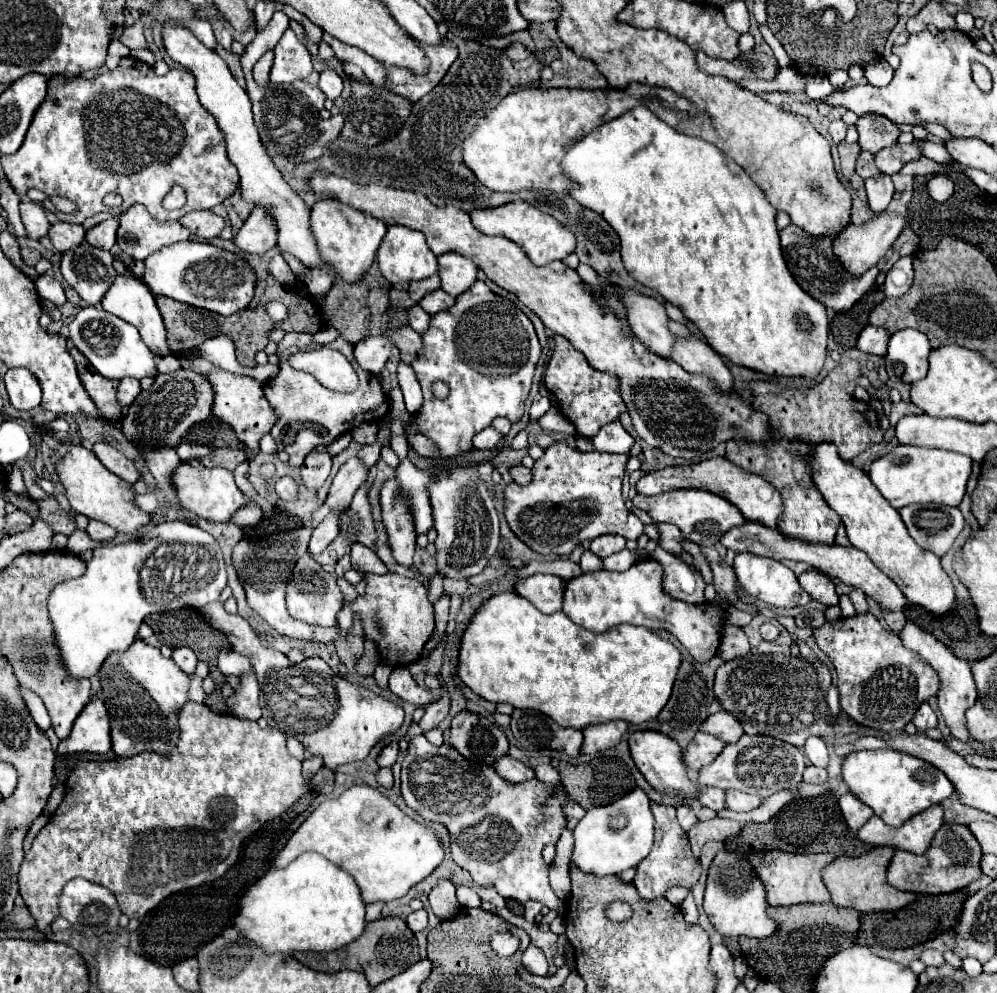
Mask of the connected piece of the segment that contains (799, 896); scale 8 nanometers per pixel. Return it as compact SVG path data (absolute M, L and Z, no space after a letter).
M758 852L748 854L748 860L756 864L756 874L766 886L766 898L770 906L794 906L804 902L830 902L830 892L824 886L822 870L834 862L834 854L790 854L790 852Z

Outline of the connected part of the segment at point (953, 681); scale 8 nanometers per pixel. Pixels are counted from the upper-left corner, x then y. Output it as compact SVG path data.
M908 622L904 626L904 630L900 632L900 638L904 642L904 646L912 652L916 652L920 658L928 660L928 664L938 672L940 676L940 692L938 692L938 708L946 720L946 726L950 728L952 736L962 740L962 742L970 742L974 744L974 740L966 734L966 722L964 722L964 712L966 708L974 706L976 700L978 700L978 690L976 690L976 684L974 684L974 676L972 676L972 670L970 670L970 664L964 662L964 660L958 660L956 656L952 656L952 652L942 644L938 642L932 634L924 632L922 628L918 628L916 624Z

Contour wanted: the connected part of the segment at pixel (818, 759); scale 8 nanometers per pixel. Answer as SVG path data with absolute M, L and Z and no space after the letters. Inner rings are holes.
M816 736L808 738L804 744L804 752L814 766L818 766L818 768L828 766L828 748L826 748L826 742L822 738L816 738Z

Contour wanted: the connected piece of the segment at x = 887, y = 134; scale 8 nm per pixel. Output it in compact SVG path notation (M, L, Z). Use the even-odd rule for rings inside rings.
M864 114L858 118L856 122L856 130L860 134L858 144L862 146L862 150L868 150L872 154L880 152L886 146L892 146L898 142L900 130L896 124L892 124L892 120L888 120L886 116L880 114Z

